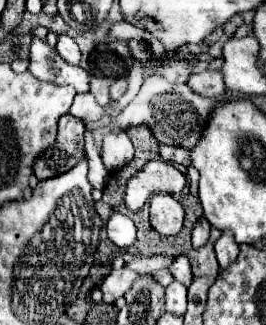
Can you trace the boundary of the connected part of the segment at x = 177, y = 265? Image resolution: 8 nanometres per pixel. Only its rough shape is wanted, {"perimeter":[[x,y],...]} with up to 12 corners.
{"perimeter":[[186,255],[176,257],[168,269],[184,287],[192,283]]}

